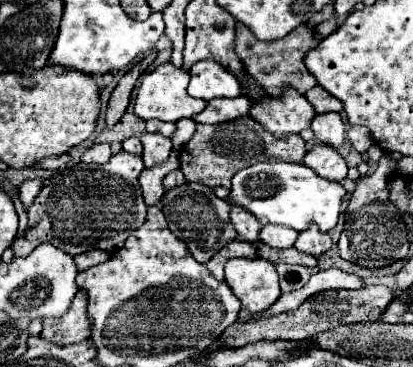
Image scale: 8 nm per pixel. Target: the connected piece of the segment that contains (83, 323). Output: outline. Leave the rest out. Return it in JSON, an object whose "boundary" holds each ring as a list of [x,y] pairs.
{"boundary":[[[79,290],[67,314],[61,318],[43,320],[41,336],[57,344],[75,344],[87,340],[91,336],[91,322],[87,318],[87,294]]]}

